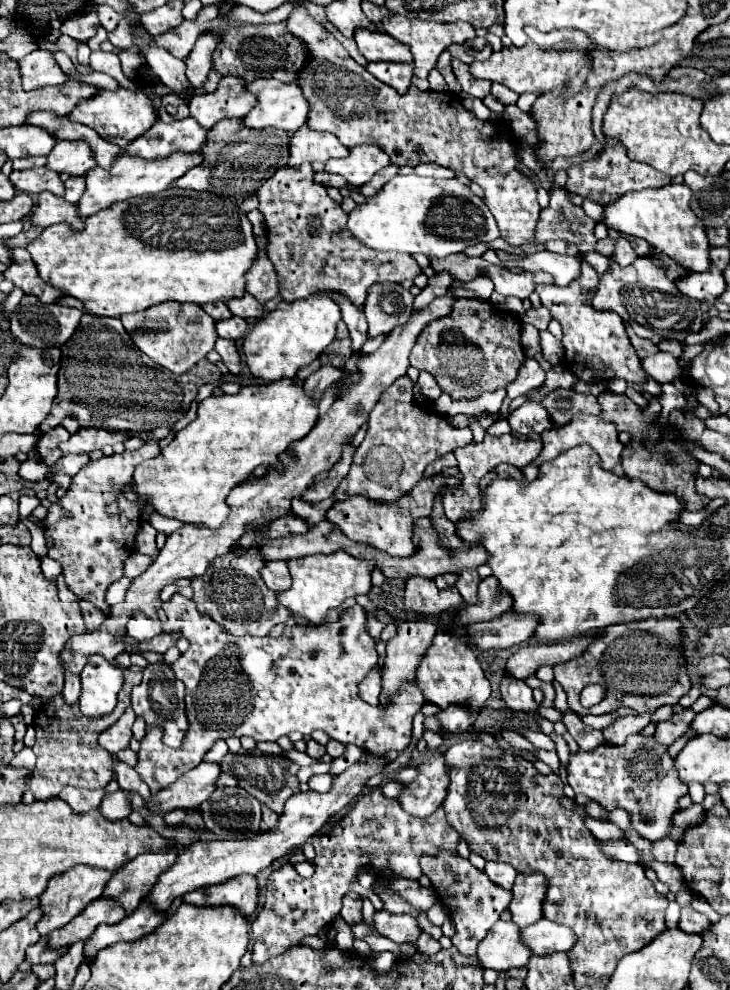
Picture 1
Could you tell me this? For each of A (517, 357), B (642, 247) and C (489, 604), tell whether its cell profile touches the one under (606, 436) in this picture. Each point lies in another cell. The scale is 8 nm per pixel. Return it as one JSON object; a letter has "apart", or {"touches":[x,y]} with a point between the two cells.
{"A":"apart","B":"apart","C":"apart"}

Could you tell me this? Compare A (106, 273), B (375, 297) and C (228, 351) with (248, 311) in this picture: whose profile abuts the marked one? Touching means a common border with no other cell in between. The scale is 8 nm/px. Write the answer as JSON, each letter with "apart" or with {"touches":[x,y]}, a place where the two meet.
{"A":{"touches":[236,297]},"B":"apart","C":"apart"}

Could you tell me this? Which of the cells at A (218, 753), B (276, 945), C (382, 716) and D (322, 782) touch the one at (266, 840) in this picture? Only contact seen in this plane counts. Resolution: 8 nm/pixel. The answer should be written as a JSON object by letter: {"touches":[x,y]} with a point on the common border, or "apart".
{"A":"apart","B":{"touches":[357,796]},"C":{"touches":[374,753]},"D":{"touches":[324,791]}}

